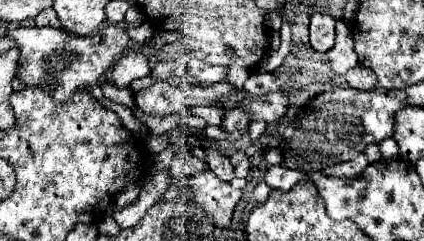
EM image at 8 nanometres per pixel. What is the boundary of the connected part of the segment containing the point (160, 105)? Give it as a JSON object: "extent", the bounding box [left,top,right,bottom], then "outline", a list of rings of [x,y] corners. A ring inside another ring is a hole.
{"extent":[135,83,187,115],"outline":[[[155,83],[135,95],[135,105],[145,115],[171,115],[183,111],[187,105],[187,95],[183,89],[169,83]]]}

